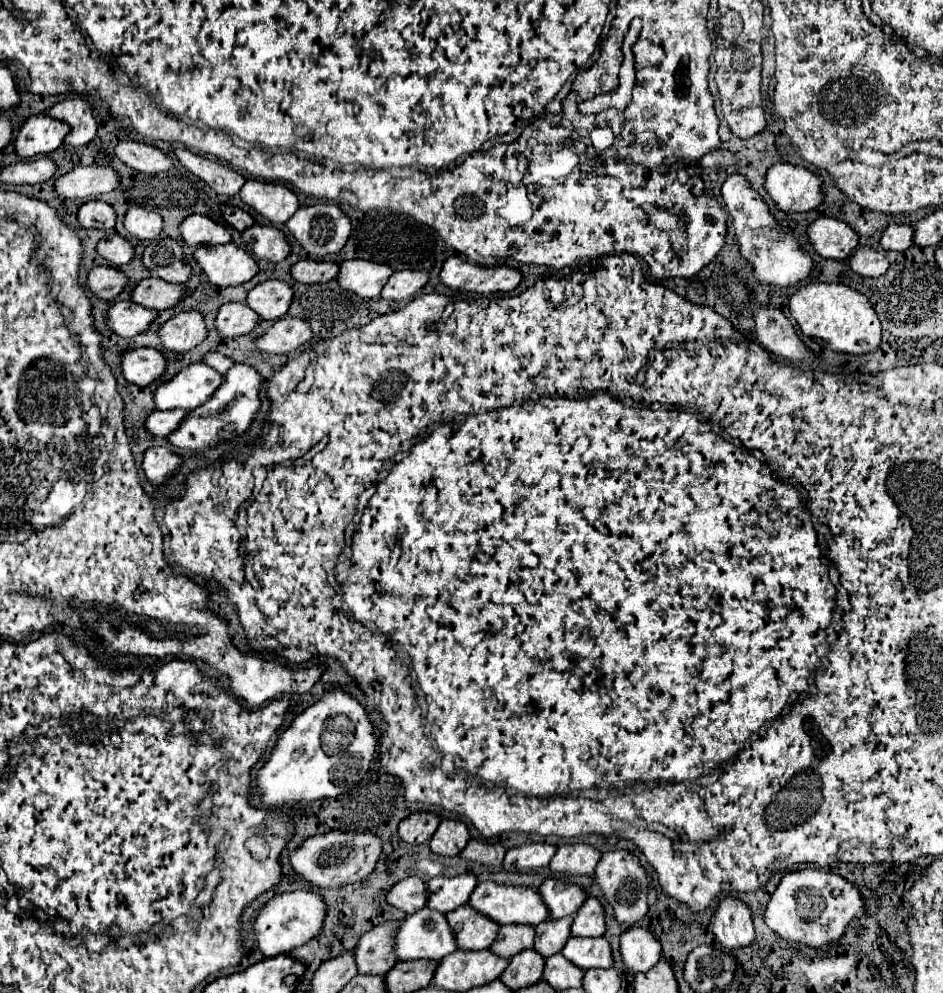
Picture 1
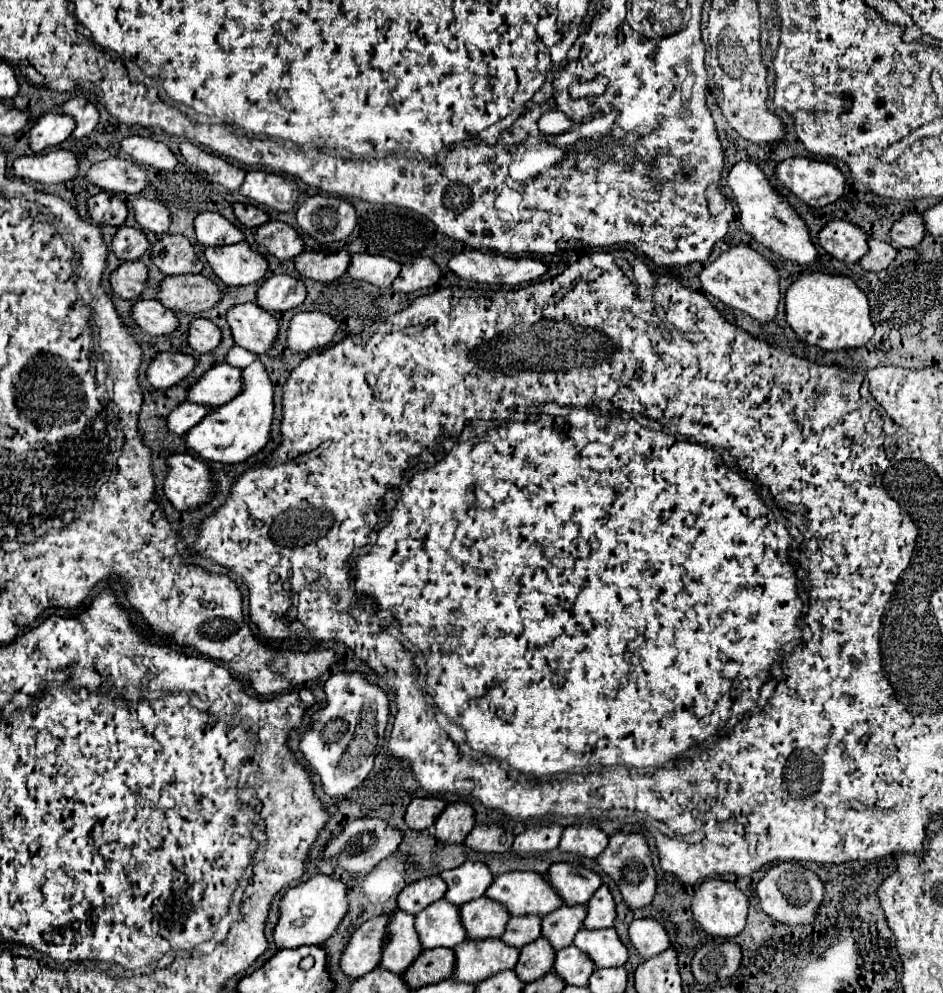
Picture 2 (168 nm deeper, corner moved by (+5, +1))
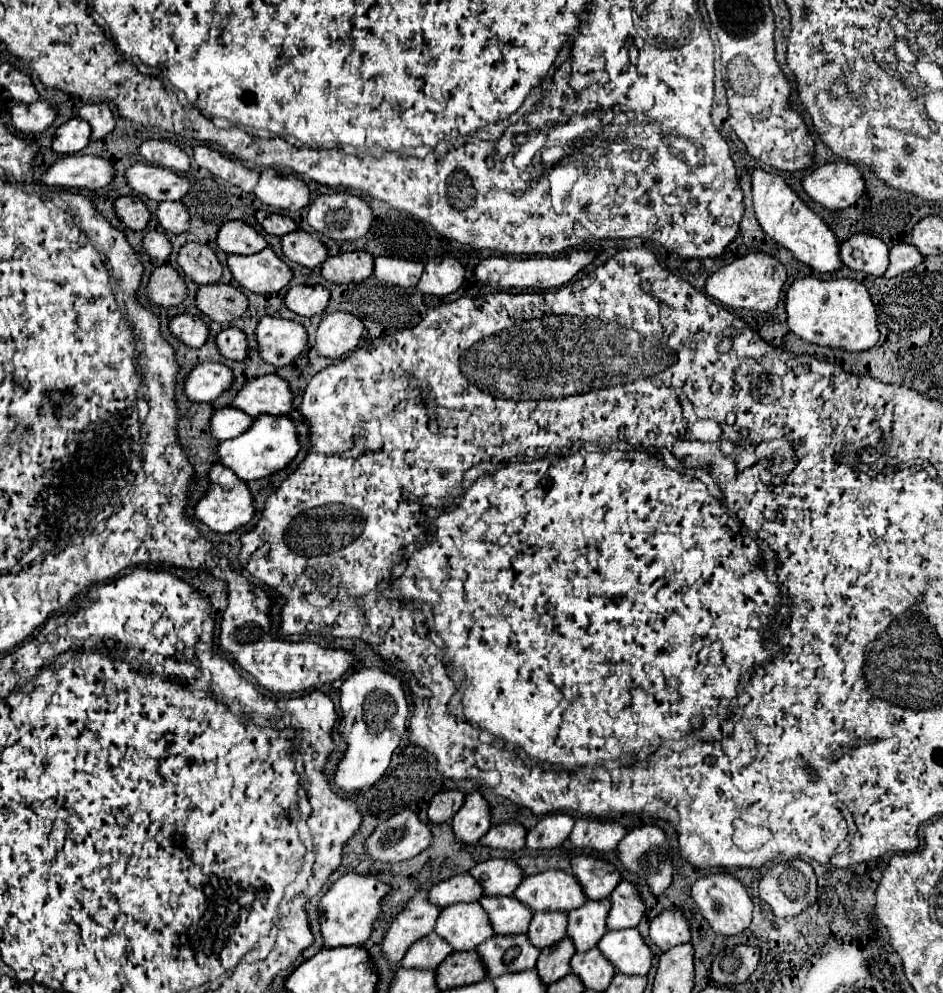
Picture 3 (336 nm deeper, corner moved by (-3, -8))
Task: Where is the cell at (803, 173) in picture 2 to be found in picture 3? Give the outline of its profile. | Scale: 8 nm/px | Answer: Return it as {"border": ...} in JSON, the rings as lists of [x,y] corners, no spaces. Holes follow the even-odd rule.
{"border":[[[828,163],[802,179],[804,191],[812,201],[830,211],[846,209],[864,191],[864,179],[852,163]]]}

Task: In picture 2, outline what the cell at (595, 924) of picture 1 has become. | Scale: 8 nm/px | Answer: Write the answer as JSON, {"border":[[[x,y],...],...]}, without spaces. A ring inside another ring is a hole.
{"border":[[[600,886],[592,900],[588,902],[588,916],[584,920],[584,928],[598,930],[598,928],[610,928],[614,926],[616,918],[616,902],[608,890],[608,886]]]}

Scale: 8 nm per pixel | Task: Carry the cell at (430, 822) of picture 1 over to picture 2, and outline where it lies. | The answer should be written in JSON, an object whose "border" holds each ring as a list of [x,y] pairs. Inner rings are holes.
{"border":[[[414,798],[406,810],[406,824],[414,830],[424,830],[436,822],[446,802],[440,798]]]}

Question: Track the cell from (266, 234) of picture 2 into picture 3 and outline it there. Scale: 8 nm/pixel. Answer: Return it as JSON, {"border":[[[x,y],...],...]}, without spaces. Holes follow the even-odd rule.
{"border":[[[292,231],[282,237],[282,251],[286,259],[304,267],[318,267],[328,257],[326,247],[306,231]]]}

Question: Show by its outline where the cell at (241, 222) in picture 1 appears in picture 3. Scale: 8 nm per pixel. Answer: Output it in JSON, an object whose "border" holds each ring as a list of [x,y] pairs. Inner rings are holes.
{"border":[[[256,211],[256,221],[264,227],[266,233],[270,235],[286,235],[286,233],[292,233],[296,231],[296,223],[292,217],[286,217],[286,215],[278,215],[278,213],[270,213],[270,211]]]}

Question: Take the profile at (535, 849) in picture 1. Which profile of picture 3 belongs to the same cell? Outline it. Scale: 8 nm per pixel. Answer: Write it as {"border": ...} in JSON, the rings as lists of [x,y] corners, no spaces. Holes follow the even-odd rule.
{"border":[[[554,813],[542,817],[540,823],[528,831],[526,849],[528,851],[550,851],[560,847],[574,827],[574,819],[568,813]]]}

